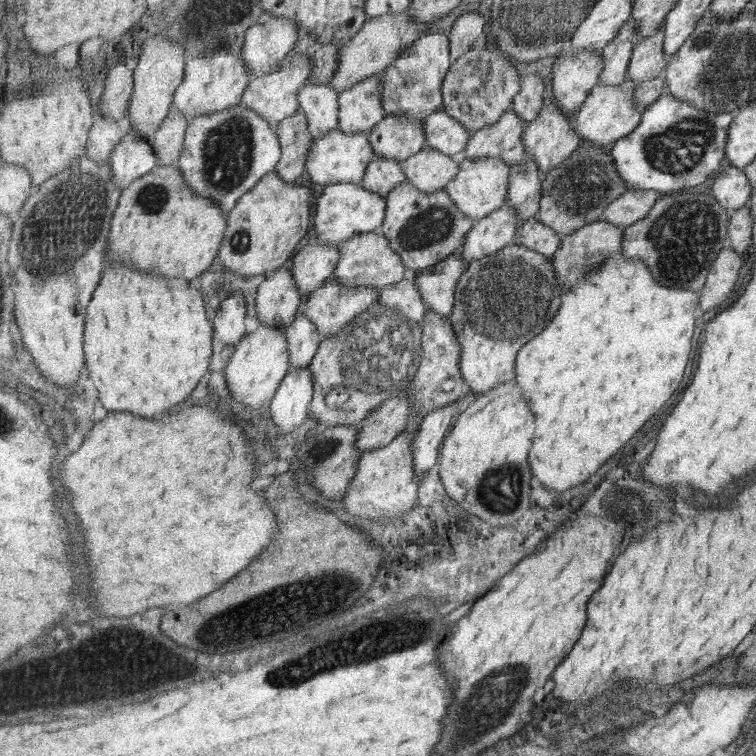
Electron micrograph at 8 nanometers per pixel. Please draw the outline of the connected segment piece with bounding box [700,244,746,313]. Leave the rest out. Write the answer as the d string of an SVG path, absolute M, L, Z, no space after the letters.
M731 244L720 252L720 256L709 269L708 280L701 296L701 313L709 312L723 302L727 302L739 282L739 274L743 268L746 253L739 254Z

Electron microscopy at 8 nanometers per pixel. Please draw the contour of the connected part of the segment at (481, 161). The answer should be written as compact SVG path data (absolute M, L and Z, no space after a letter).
M495 157L469 158L459 162L459 174L448 184L447 190L459 210L467 214L467 218L481 220L507 204L509 183L512 180L512 167L507 162Z

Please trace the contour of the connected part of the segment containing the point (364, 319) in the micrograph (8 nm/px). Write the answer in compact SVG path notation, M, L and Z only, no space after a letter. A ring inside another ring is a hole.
M377 302L367 312L360 314L351 325L345 326L345 330L335 334L335 337L325 338L310 365L315 382L310 418L325 423L325 427L361 424L362 419L369 417L377 407L385 405L389 398L405 395L410 382L417 377L417 370L421 369L421 361L425 361L424 336L425 326L421 326L421 322L411 321L389 306L381 306ZM343 362L359 362L359 366L349 366L355 368L359 380L349 384L352 394L349 410L331 410L325 404L325 396L333 386L343 382ZM363 408L365 412L361 412Z

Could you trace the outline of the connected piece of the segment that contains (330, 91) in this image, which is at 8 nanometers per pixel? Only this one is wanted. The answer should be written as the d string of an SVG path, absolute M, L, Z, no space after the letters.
M330 83L306 84L300 92L300 110L309 118L309 130L315 140L327 136L339 126L339 92Z

